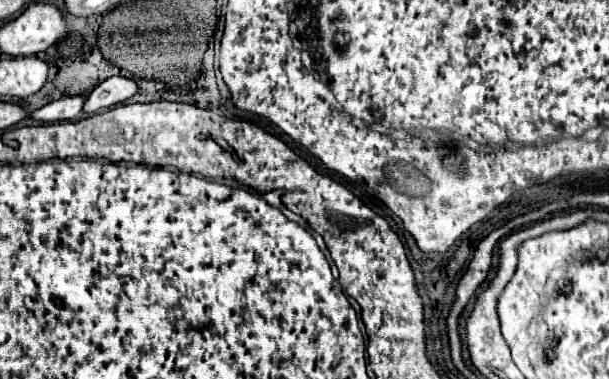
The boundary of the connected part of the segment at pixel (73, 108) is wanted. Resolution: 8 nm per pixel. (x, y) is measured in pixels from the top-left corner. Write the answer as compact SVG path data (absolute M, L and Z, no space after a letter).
M65 96L31 112L31 118L43 124L75 120L83 114L83 104L85 104L85 96Z

